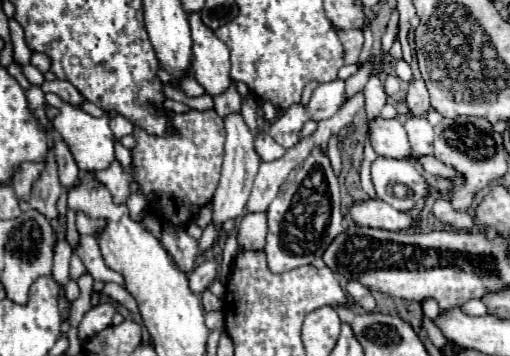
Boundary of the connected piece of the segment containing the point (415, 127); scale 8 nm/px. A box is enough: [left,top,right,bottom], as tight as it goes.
[404,117,434,157]

